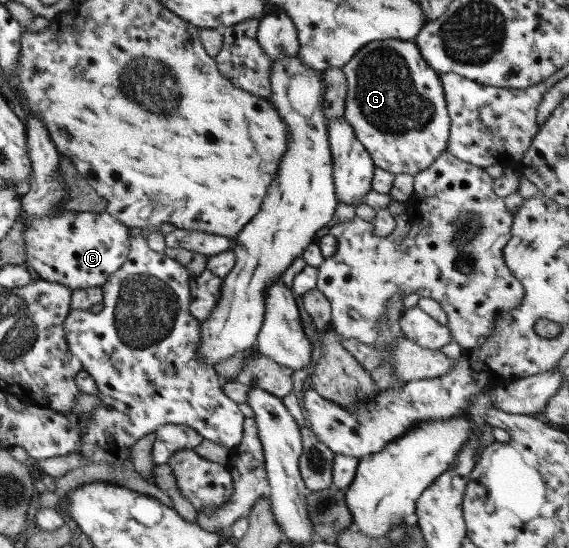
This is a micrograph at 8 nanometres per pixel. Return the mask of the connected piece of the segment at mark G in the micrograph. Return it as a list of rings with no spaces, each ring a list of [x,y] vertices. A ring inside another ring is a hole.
[[[385,39],[370,41],[340,67],[346,80],[343,116],[350,124],[354,138],[370,154],[371,161],[388,173],[416,173],[428,168],[446,149],[449,135],[444,93],[439,74],[422,59],[417,45],[410,40]]]

